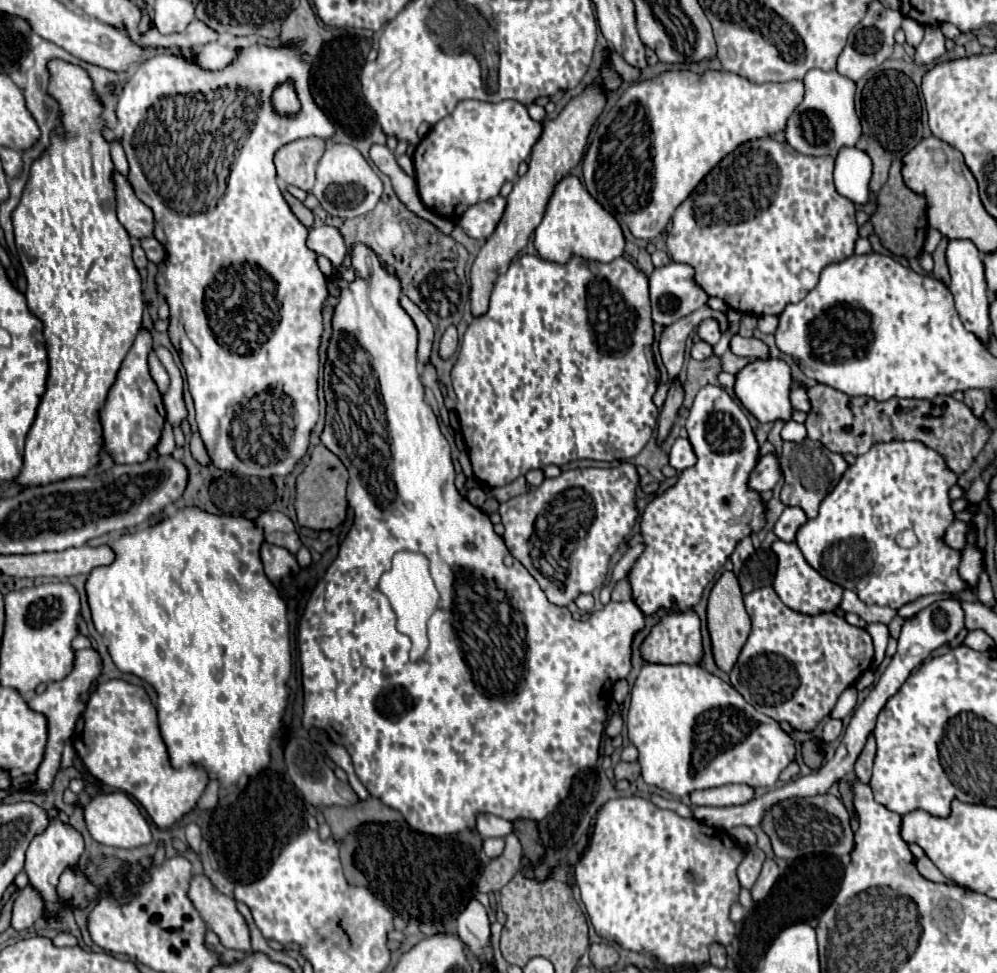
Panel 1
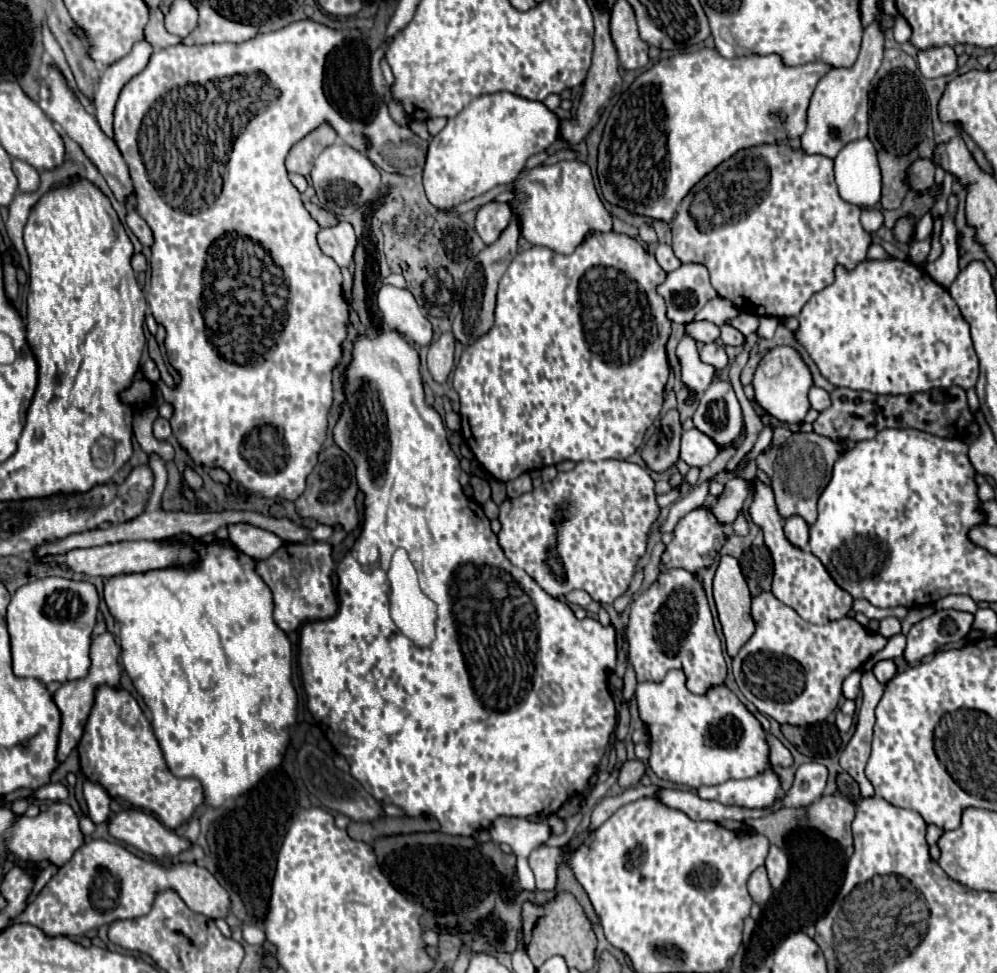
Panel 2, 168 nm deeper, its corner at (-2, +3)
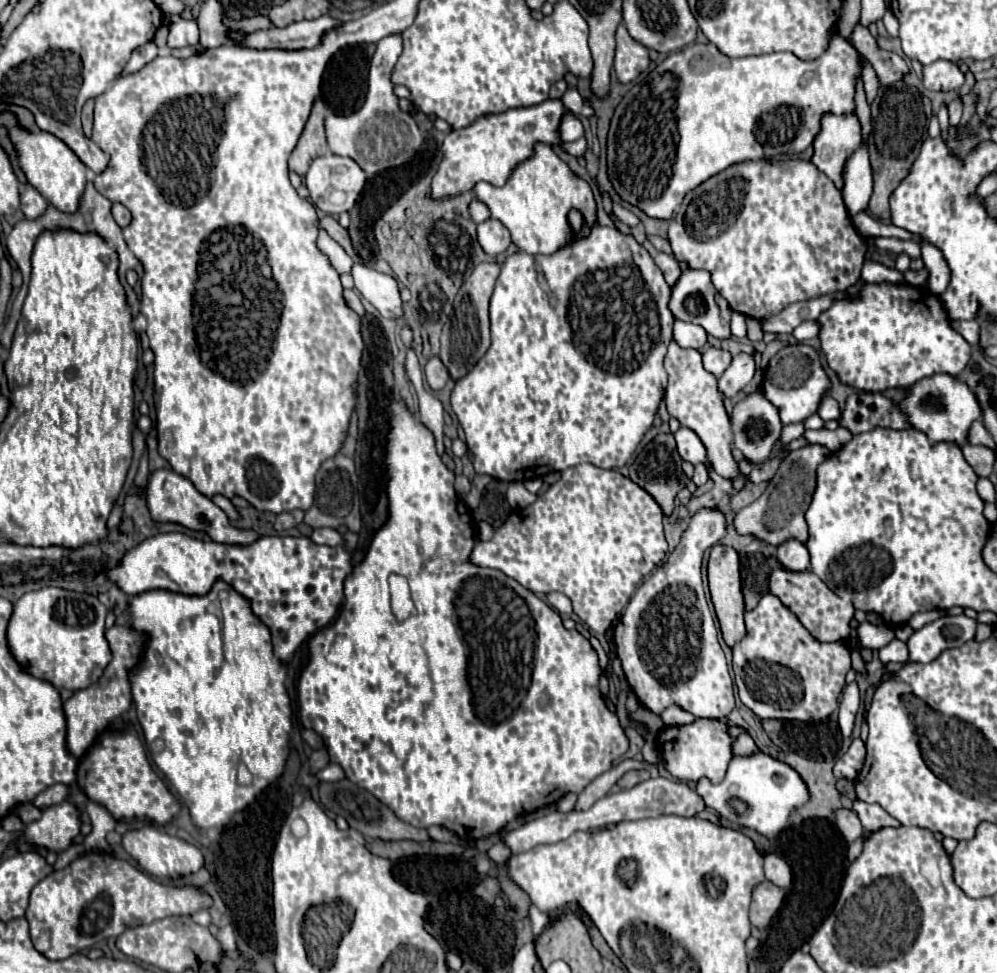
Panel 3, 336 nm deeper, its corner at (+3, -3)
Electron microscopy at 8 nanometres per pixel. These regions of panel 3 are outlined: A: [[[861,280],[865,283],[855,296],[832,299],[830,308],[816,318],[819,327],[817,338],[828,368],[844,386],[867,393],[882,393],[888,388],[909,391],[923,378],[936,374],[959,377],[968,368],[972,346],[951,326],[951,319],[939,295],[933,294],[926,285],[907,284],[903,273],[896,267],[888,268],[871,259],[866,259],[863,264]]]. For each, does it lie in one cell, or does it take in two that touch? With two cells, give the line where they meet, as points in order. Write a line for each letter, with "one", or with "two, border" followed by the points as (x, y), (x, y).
A: two, border (904, 281), (884, 281), (865, 283)

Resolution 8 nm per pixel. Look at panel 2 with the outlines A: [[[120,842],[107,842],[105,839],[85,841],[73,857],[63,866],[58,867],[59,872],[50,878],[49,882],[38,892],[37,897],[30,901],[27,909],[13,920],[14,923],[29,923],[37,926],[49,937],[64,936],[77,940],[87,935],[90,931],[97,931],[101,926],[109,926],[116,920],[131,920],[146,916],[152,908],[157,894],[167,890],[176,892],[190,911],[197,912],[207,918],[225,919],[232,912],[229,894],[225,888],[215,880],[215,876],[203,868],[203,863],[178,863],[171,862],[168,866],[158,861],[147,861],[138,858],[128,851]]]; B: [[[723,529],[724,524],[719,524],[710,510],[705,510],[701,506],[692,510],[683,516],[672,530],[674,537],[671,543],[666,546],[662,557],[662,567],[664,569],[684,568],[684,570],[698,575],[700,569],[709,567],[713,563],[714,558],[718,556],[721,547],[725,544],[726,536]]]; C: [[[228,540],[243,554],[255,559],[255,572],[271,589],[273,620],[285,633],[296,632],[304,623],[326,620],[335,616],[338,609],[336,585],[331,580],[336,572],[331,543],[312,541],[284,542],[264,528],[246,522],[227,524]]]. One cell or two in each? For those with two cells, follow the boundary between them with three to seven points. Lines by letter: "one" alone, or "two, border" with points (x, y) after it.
A: one
B: one
C: two, border (284, 543), (267, 557), (255, 560)

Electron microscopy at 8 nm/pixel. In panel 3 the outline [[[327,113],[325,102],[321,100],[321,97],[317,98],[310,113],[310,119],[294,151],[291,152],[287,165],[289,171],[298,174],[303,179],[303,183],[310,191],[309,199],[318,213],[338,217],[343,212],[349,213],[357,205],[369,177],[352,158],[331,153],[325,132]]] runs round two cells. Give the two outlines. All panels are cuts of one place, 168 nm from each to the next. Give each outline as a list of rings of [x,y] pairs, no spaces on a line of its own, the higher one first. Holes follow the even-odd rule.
[[[321,97],[317,98],[310,113],[310,119],[302,131],[302,135],[291,152],[287,165],[289,171],[298,174],[301,179],[307,174],[310,164],[318,156],[331,153],[325,132],[325,118],[328,109]]]
[[[329,153],[313,160],[303,177],[303,183],[310,191],[309,199],[318,213],[338,217],[343,212],[349,213],[357,205],[368,179],[367,173],[352,158]]]

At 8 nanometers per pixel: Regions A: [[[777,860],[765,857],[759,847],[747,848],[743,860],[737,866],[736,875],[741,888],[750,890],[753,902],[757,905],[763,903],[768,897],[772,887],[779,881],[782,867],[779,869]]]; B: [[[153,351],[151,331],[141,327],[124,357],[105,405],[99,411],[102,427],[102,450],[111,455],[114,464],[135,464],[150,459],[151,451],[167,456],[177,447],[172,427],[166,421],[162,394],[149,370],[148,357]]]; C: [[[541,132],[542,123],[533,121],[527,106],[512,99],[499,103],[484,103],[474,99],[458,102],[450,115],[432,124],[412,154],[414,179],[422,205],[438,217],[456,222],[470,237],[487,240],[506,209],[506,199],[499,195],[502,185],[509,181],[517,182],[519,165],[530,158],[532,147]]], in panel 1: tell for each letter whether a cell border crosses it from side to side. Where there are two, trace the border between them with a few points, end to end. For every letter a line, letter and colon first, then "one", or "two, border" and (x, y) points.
A: two, border (766, 858), (762, 863), (757, 878), (749, 889)
B: two, border (165, 420), (159, 439), (154, 447), (155, 449)
C: two, border (498, 195), (473, 204), (456, 222)

